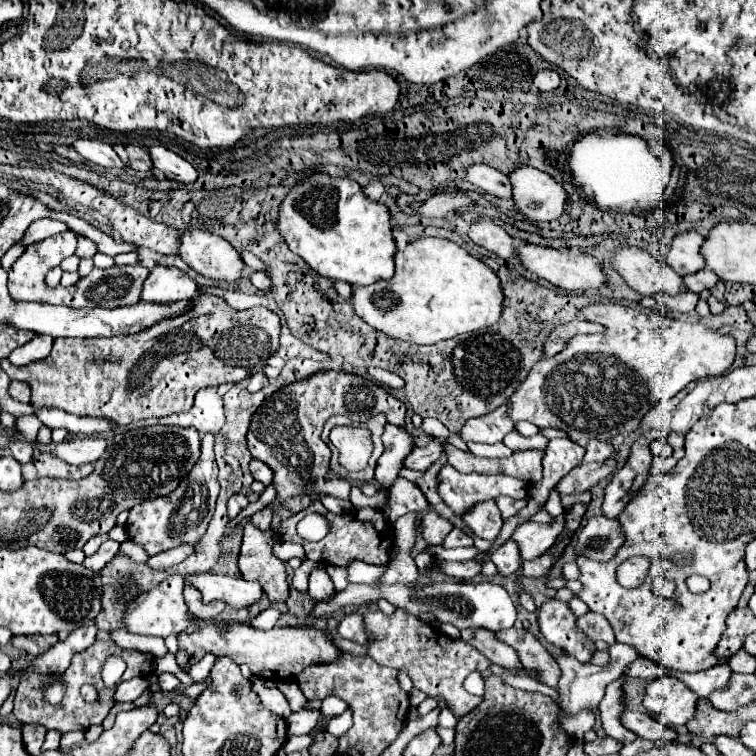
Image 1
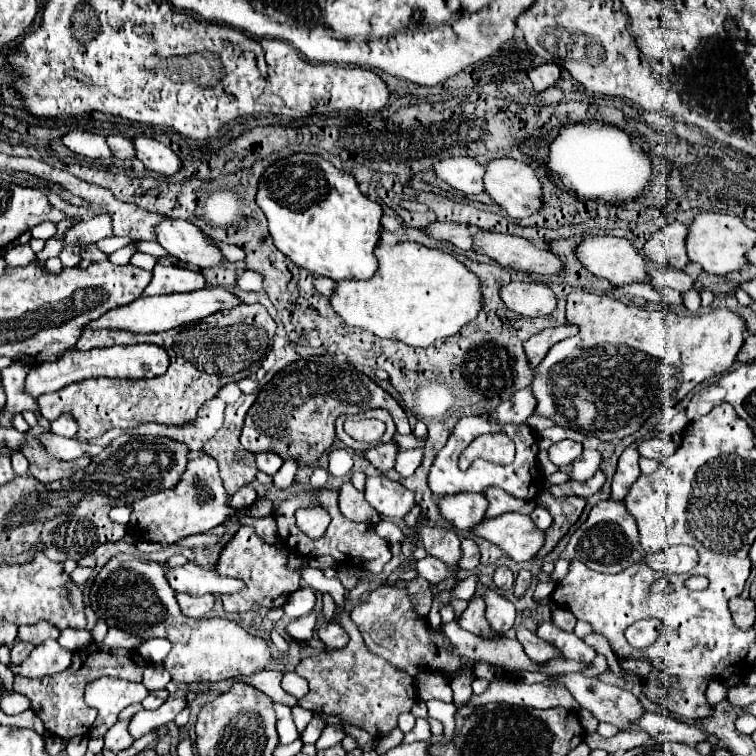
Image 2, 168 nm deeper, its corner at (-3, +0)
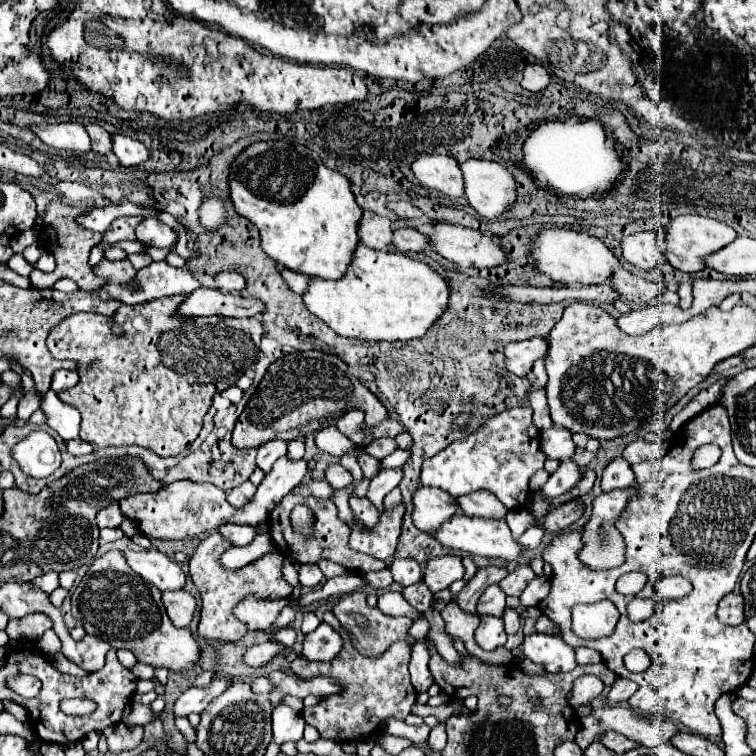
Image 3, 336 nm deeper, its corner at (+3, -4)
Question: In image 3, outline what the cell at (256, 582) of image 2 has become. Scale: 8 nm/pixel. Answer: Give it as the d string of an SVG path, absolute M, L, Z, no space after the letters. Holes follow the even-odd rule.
M209 534L207 538L203 538L201 544L197 546L195 554L189 560L189 574L191 574L191 580L193 580L199 596L201 596L201 618L199 618L199 626L197 626L199 636L209 638L209 640L221 640L221 642L239 642L247 634L247 626L231 614L233 606L249 594L255 594L255 596L261 596L267 600L289 598L293 592L293 586L289 586L281 576L281 566L285 560L283 554L273 552L273 554L267 554L267 556L255 560L253 564L249 564L241 570L227 572L217 562L217 558L227 548L229 548L229 542L225 542L219 534Z

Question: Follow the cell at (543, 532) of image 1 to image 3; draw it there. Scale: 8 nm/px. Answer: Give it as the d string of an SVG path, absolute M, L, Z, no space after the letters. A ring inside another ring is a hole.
M455 514L453 518L449 518L449 522L443 522L441 528L437 528L431 536L439 544L443 544L451 550L461 550L461 552L477 554L477 556L485 556L485 558L503 558L505 562L513 562L521 554L521 544L511 536L511 530L505 520L469 518L465 514Z

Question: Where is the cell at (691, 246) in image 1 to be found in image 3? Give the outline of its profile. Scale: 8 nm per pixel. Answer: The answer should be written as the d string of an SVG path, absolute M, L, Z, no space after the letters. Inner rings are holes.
M637 232L637 234L623 236L621 252L627 262L643 270L651 270L665 264L663 252L657 242L657 232Z

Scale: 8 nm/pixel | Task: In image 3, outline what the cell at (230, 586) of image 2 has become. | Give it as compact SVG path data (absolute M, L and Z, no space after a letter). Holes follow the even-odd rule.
M125 550L129 568L141 574L145 582L153 582L159 590L181 590L185 586L185 574L167 554L159 550Z

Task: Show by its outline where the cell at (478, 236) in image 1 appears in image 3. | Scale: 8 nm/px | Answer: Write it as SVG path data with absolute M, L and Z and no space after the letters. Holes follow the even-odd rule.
M399 228L393 232L393 240L391 244L399 250L399 252L419 252L423 248L427 248L429 238L425 238L419 230L415 228Z

